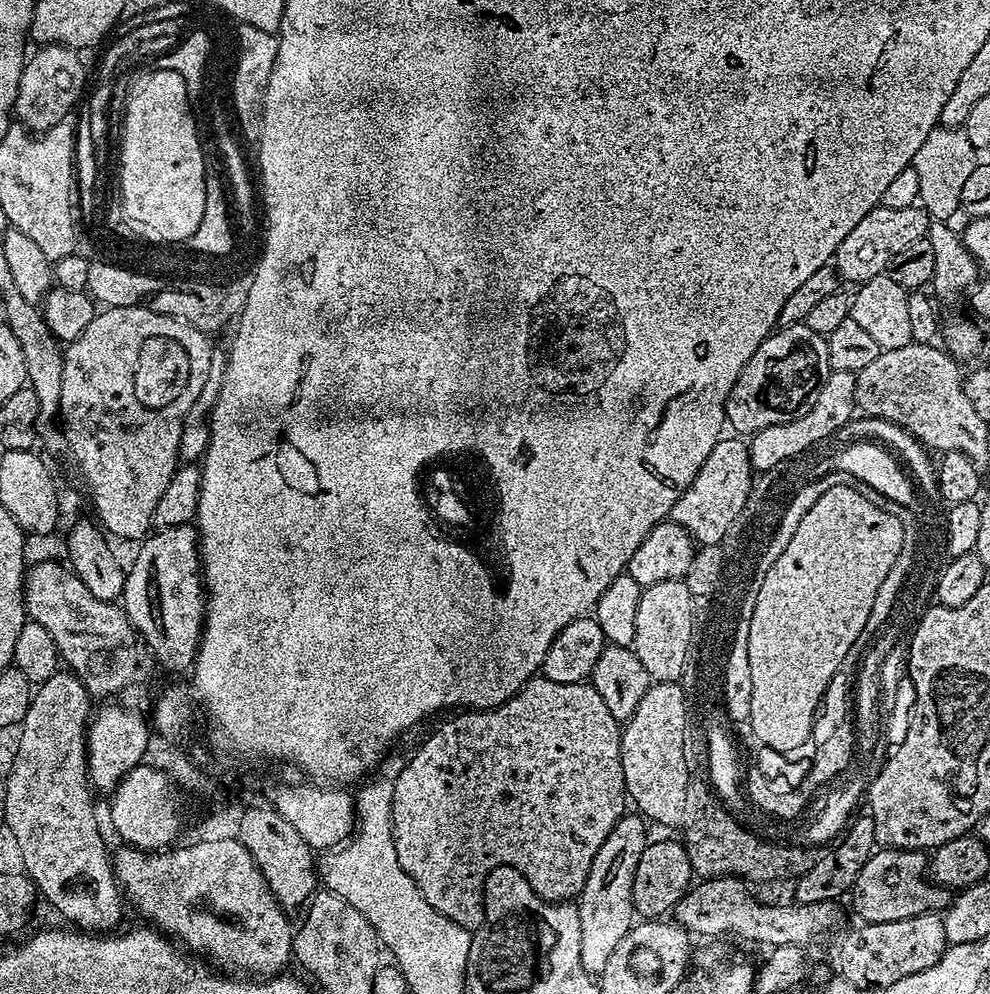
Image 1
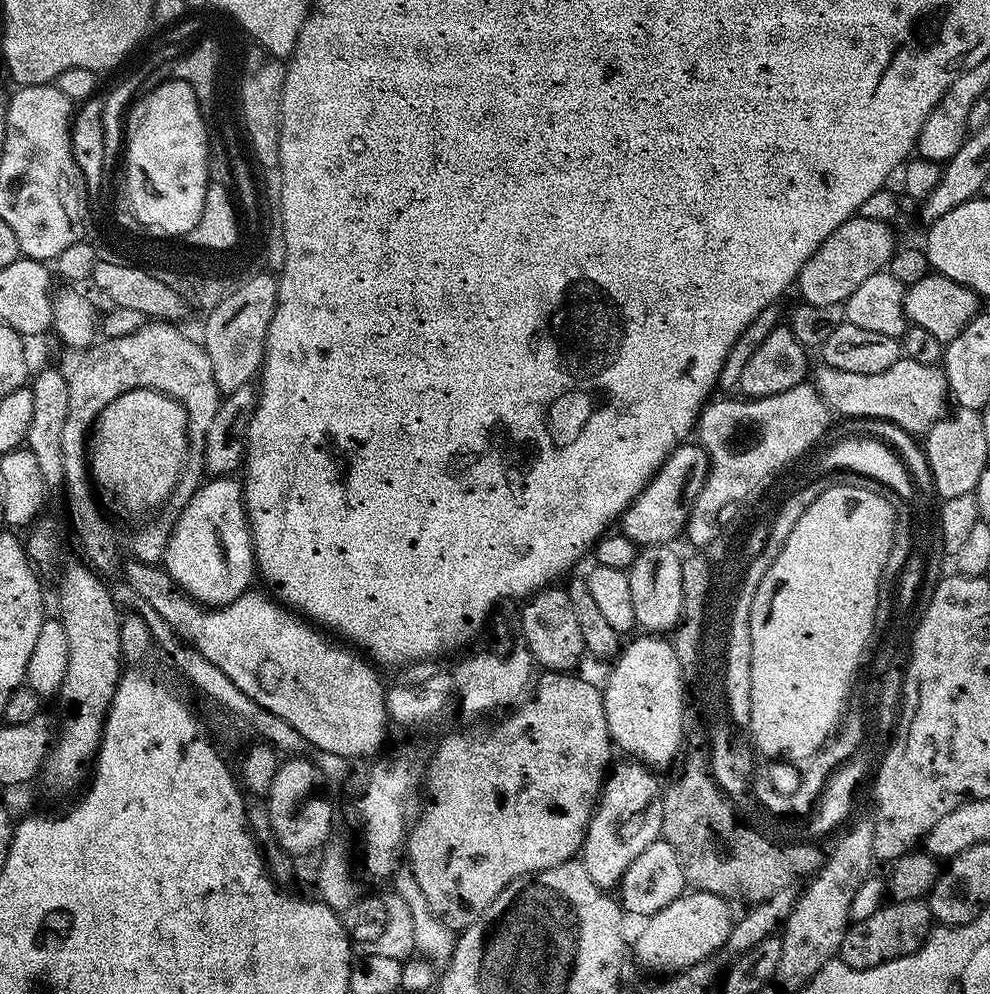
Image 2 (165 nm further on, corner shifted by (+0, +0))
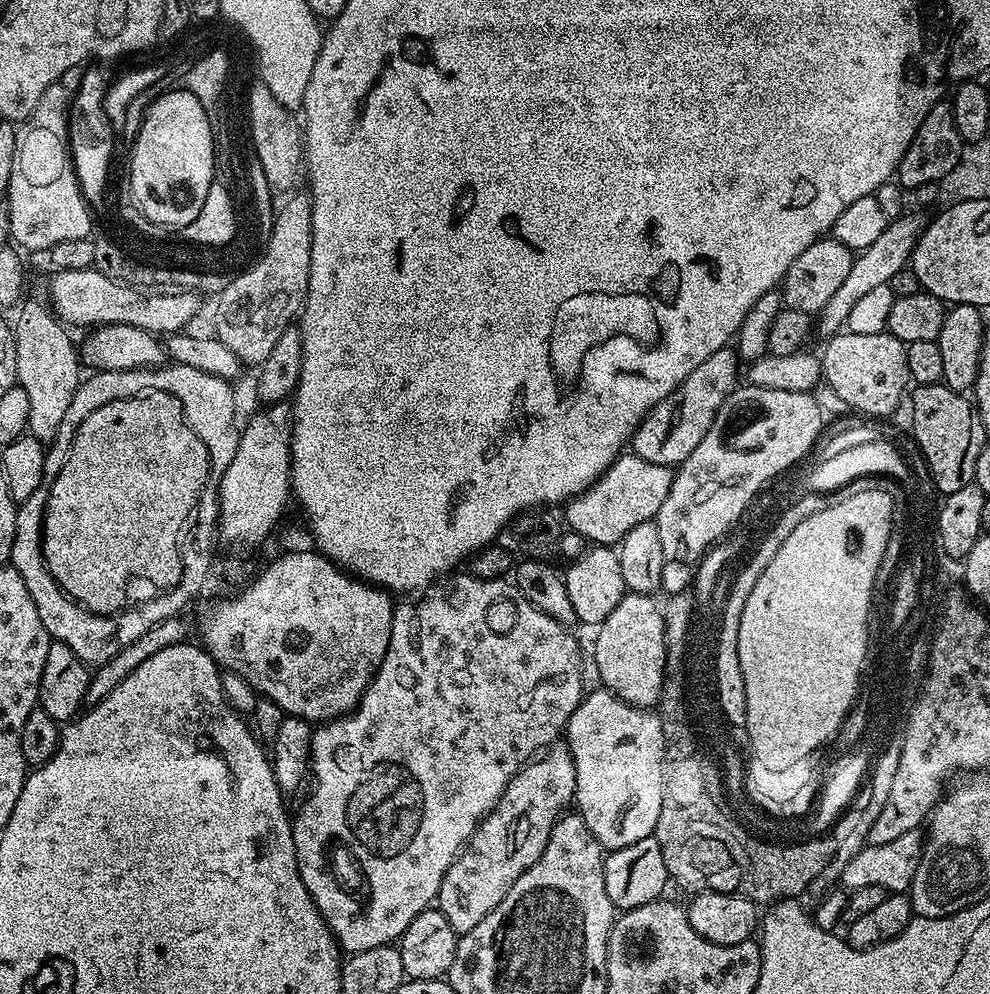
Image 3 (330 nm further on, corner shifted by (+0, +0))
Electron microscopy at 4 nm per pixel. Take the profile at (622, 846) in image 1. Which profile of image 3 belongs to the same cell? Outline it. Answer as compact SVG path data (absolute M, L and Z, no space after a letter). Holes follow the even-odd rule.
M603 686L597 689L597 692L589 691L581 699L574 714L570 714L566 747L576 761L574 804L580 807L577 808L578 815L586 822L590 834L594 834L601 848L615 850L634 846L634 842L642 842L642 838L655 833L658 813L662 811L662 790L666 779L666 764L663 764L663 760L666 760L666 733L661 717L655 711L635 708Z

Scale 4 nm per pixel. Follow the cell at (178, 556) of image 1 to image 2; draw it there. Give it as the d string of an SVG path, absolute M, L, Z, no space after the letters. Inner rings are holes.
M217 476L215 478L205 479L205 484L197 490L196 493L192 492L189 495L189 502L186 503L185 508L181 510L180 516L173 526L173 530L169 535L169 540L165 546L164 557L162 559L162 567L167 572L169 578L176 583L177 588L181 592L185 592L187 596L191 596L193 600L205 606L223 606L234 602L244 592L249 591L250 585L248 584L254 580L254 573L257 571L256 566L256 553L252 547L252 530L248 526L248 511L244 509L244 490L239 479L232 476Z

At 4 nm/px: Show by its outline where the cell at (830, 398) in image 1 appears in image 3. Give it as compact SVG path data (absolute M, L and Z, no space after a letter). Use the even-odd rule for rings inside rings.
M740 386L716 411L706 438L694 446L694 454L675 469L670 494L662 502L654 523L658 526L658 538L662 538L662 582L661 589L668 596L689 591L694 580L694 565L723 537L732 532L737 520L748 508L756 493L774 479L779 472L796 464L821 439L826 415L812 392L792 390L766 390L751 386Z

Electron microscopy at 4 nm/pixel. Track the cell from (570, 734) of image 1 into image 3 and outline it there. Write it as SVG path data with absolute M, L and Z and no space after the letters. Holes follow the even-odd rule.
M560 742L529 760L520 769L520 773L509 782L492 813L485 816L484 821L477 826L470 847L457 856L442 878L438 907L442 914L446 914L450 926L457 934L474 930L474 926L478 926L478 922L482 922L482 918L486 918L486 914L490 914L490 910L494 910L494 906L498 906L498 902L506 898L510 886L514 886L514 882L518 882L518 878L522 878L522 874L530 870L534 862L538 862L542 850L546 850L546 842L553 839L555 832L552 831L557 831L561 816L569 811L575 794L576 761L572 759L568 747Z

